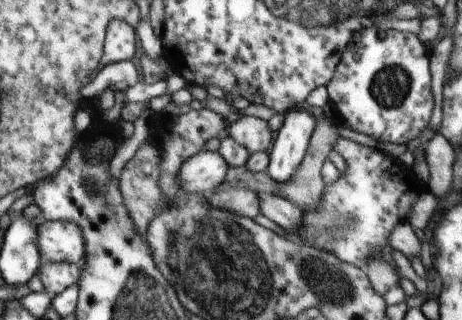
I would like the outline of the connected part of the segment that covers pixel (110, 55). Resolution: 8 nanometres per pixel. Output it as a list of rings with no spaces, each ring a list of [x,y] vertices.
[[[113,19],[107,27],[104,52],[100,58],[102,70],[108,64],[122,61],[132,61],[136,54],[136,31],[132,21]]]

